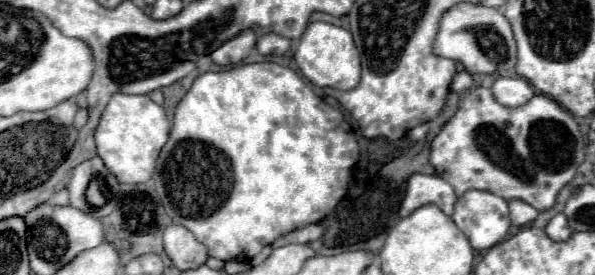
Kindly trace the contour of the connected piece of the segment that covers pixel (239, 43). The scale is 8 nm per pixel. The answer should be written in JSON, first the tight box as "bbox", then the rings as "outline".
{"bbox":[211,30,257,66],"outline":[[[245,30],[237,38],[225,42],[221,48],[217,48],[211,54],[211,60],[217,66],[235,66],[235,64],[239,64],[243,58],[247,58],[253,52],[255,44],[257,44],[255,32],[253,30]]]}

